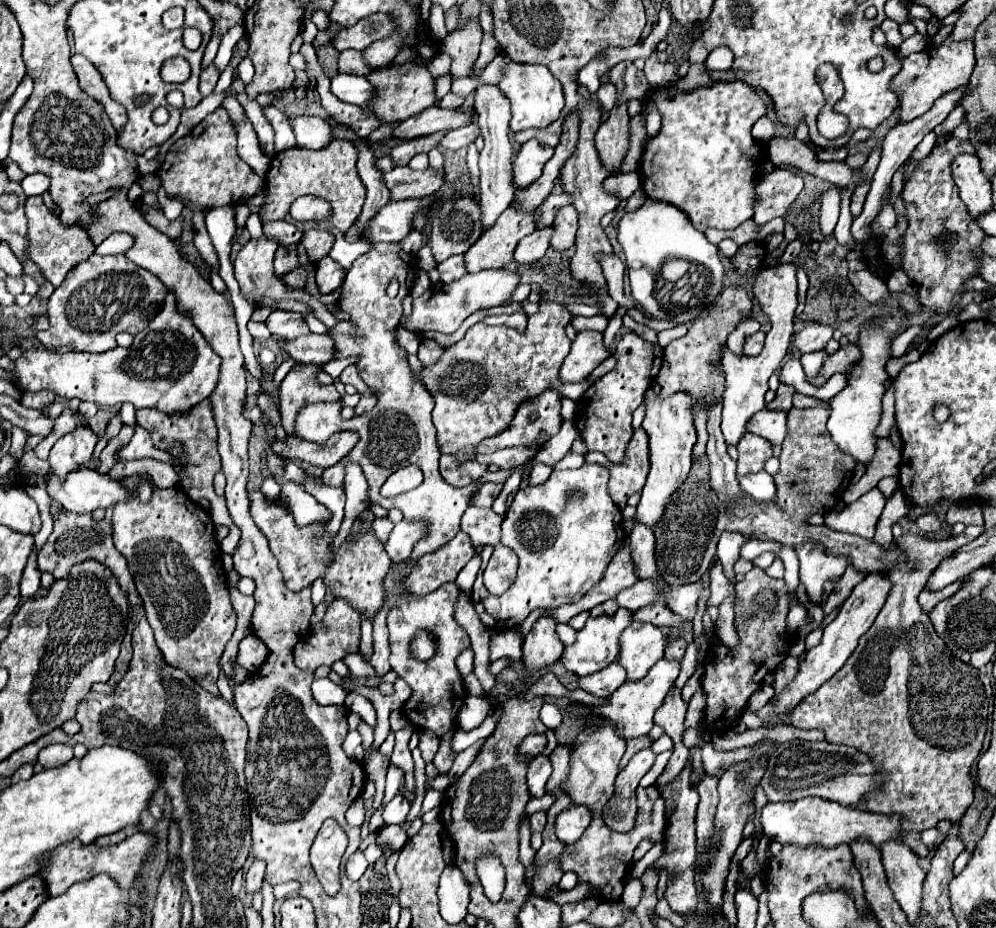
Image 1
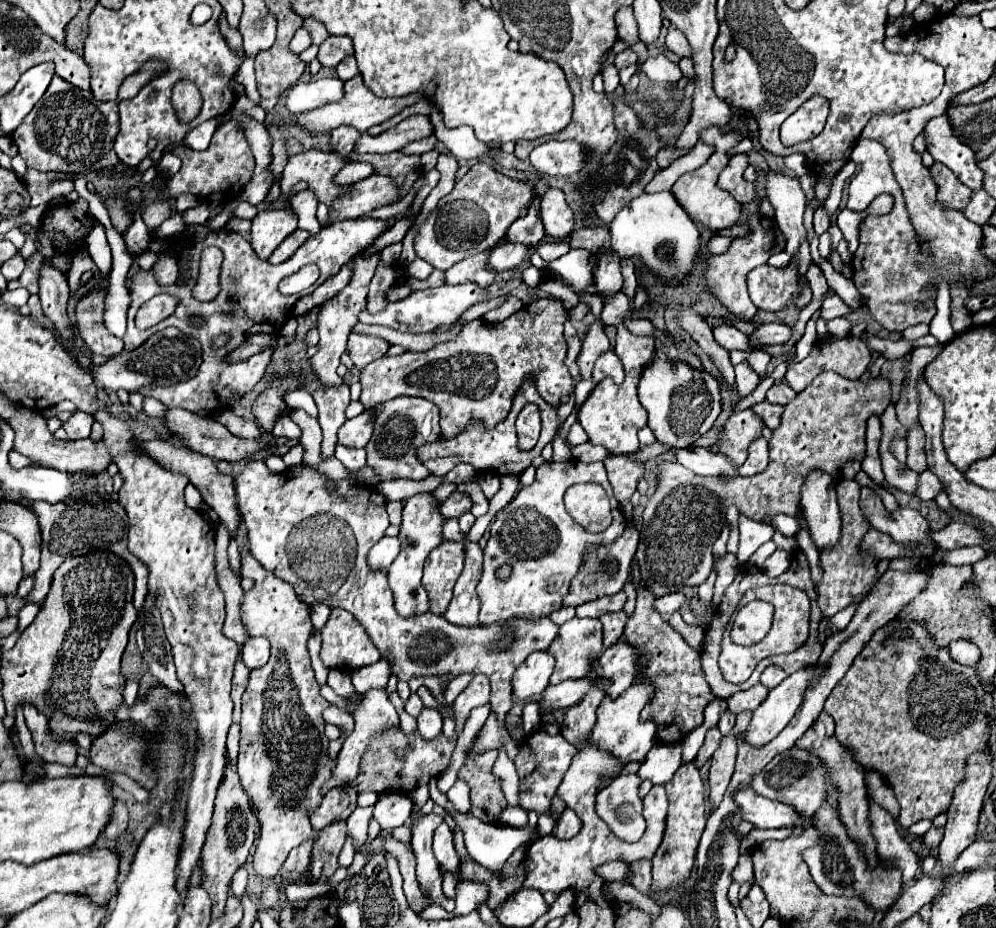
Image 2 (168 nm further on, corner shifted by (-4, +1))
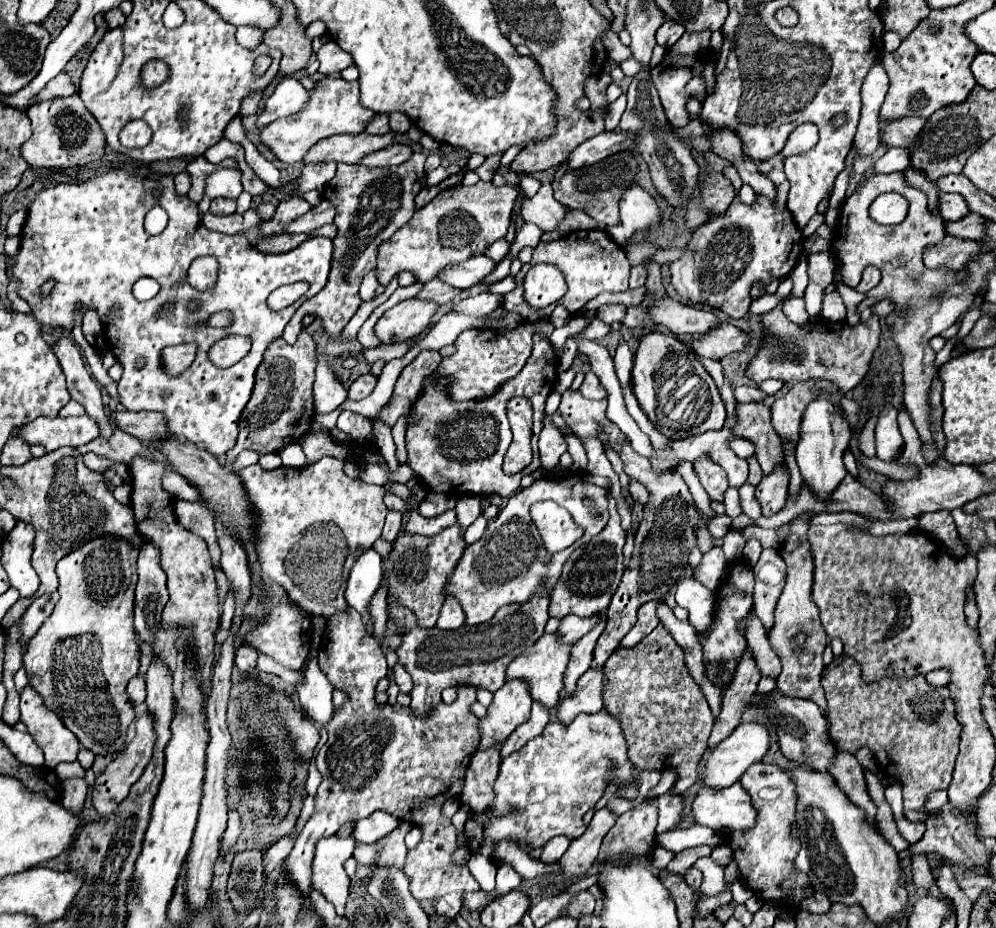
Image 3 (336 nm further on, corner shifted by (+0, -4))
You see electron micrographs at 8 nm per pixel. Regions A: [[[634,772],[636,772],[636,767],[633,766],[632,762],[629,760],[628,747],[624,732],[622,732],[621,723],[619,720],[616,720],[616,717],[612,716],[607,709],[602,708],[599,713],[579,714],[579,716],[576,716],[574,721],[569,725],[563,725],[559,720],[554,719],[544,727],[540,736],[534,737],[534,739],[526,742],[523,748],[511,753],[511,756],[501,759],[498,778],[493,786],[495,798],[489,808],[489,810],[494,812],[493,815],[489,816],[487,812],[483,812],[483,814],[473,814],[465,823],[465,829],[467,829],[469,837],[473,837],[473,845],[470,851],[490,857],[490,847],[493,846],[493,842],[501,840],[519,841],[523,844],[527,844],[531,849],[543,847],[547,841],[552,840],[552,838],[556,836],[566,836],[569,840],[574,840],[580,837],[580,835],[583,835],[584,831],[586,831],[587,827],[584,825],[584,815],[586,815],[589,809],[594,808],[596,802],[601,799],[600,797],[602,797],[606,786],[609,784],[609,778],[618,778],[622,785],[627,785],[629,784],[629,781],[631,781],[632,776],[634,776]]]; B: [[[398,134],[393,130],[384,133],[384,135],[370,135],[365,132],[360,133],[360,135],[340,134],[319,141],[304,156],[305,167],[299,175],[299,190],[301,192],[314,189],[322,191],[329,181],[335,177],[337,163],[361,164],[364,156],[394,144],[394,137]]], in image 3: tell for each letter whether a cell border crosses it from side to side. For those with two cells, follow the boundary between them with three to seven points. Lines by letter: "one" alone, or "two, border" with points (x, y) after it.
A: one
B: two, border (337, 162), (334, 160), (312, 161), (305, 164)

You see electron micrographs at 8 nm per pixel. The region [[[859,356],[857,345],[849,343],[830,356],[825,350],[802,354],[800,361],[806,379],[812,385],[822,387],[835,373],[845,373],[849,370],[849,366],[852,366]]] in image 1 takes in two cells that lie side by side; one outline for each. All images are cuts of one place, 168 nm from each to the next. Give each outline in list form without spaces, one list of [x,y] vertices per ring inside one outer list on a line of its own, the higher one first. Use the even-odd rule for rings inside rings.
[[[849,343],[845,347],[838,349],[836,353],[830,355],[827,361],[824,361],[820,374],[808,380],[812,385],[822,387],[835,373],[845,373],[849,370],[849,366],[852,366],[859,356],[860,353],[857,350],[857,345]]]
[[[825,350],[815,351],[813,353],[802,354],[800,357],[801,365],[806,379],[817,377],[820,369],[823,369],[824,361],[829,357]]]

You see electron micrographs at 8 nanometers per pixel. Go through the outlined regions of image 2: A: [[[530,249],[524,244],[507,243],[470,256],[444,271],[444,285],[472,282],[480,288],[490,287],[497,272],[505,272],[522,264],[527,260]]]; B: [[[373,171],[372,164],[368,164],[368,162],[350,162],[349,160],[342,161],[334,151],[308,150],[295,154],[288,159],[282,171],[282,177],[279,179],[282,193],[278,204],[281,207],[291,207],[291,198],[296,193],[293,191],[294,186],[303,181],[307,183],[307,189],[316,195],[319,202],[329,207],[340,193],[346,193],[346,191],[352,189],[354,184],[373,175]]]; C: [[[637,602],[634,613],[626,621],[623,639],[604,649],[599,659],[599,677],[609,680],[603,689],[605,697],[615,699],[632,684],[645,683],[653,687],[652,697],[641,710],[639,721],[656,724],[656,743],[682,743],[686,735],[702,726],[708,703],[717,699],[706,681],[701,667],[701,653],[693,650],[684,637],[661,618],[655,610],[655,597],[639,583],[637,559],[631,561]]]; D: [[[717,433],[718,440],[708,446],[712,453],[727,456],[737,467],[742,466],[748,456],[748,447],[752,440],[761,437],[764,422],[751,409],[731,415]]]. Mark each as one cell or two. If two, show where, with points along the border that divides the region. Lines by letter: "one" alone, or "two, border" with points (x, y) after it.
A: two, border (491, 250), (484, 261), (484, 265), (489, 270), (496, 272)
B: two, border (346, 161), (332, 179), (337, 184), (352, 185)
C: two, border (623, 638), (636, 652), (637, 662), (641, 666), (635, 677), (635, 683)
D: one

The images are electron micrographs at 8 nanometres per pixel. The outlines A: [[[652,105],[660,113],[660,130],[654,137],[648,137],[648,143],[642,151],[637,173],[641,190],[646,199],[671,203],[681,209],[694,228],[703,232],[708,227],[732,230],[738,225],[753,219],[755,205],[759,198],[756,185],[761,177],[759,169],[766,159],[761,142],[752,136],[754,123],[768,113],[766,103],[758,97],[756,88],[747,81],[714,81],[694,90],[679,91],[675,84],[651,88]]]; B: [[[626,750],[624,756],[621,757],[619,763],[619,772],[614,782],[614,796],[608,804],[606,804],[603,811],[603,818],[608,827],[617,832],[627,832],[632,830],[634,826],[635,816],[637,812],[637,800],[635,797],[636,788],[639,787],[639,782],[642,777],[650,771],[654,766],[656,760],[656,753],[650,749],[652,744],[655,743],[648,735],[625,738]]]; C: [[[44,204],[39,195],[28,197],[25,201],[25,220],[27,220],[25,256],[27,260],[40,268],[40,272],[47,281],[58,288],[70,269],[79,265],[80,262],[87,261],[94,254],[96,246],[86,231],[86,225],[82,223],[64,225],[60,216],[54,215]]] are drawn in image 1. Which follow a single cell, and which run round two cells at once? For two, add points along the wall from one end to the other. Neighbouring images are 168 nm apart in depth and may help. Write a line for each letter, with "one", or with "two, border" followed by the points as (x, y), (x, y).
A: one
B: two, border (649, 748), (645, 747), (638, 750), (625, 766), (619, 770)
C: one

